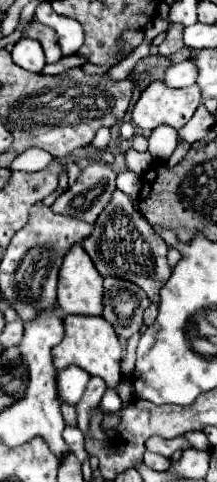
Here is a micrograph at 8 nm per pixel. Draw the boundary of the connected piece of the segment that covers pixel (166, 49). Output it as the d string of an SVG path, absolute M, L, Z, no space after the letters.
M173 24L167 34L165 34L165 40L159 44L159 54L161 56L171 56L173 52L181 50L185 44L183 44L183 24Z

